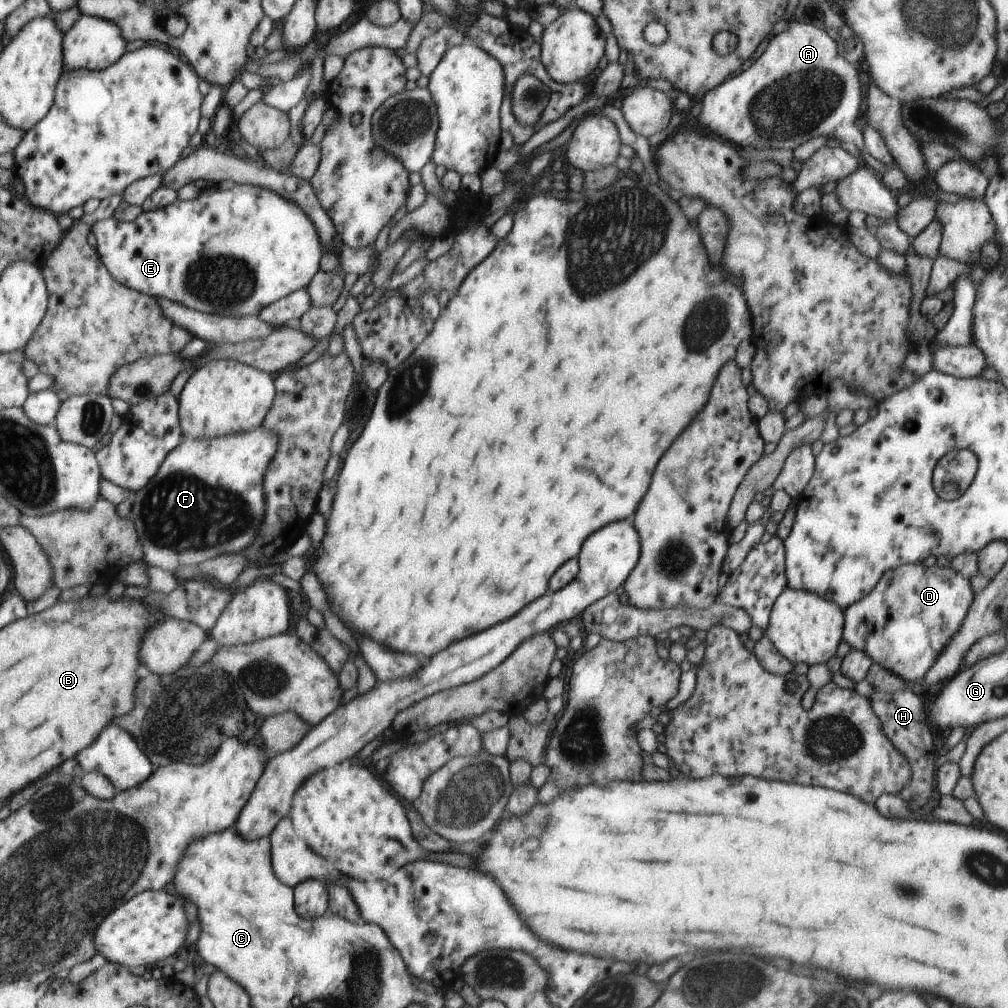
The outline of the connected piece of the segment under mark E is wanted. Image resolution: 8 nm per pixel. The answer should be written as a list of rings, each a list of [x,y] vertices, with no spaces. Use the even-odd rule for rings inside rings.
[[[238,184],[234,188],[224,190],[219,186],[207,186],[200,194],[192,200],[179,200],[172,202],[168,206],[153,210],[142,211],[142,213],[132,221],[118,221],[114,217],[94,222],[91,232],[97,240],[97,250],[102,261],[106,264],[110,273],[124,286],[134,290],[143,291],[144,294],[151,295],[152,298],[166,298],[178,304],[184,304],[188,308],[198,310],[203,313],[224,315],[227,317],[259,316],[263,308],[273,302],[296,292],[297,290],[307,290],[312,278],[318,274],[320,268],[320,258],[324,254],[324,246],[320,244],[316,226],[308,218],[296,202],[290,202],[282,198],[280,194],[268,190],[262,186],[252,186],[250,184]]]

